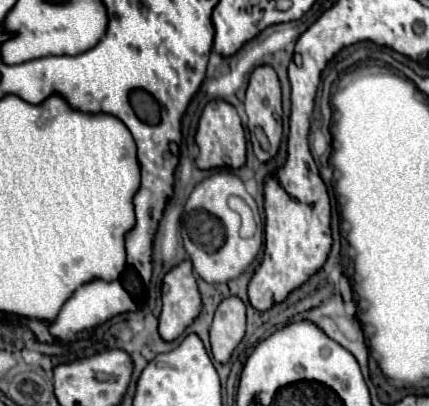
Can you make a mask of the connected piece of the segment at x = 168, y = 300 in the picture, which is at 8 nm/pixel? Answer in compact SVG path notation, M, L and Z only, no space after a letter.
M181 261L165 275L161 299L163 309L159 317L159 335L165 341L173 341L201 313L201 295L193 279L191 261Z

